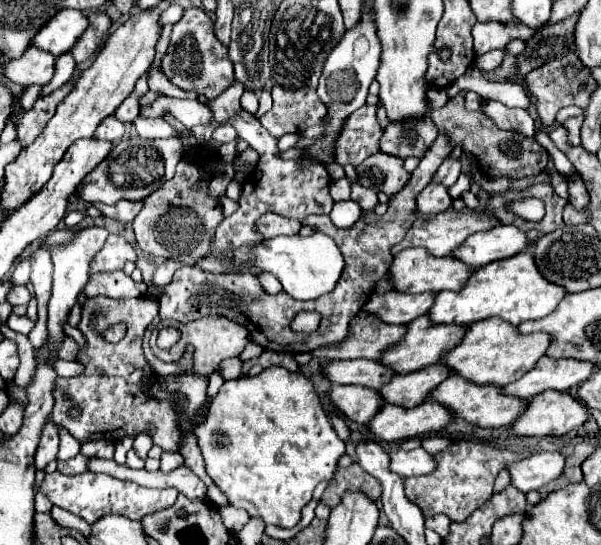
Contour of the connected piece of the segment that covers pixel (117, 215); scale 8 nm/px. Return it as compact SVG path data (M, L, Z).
M120 200L117 204L112 206L96 203L96 208L100 210L102 215L124 223L132 222L141 210L141 206L143 206L143 202L129 202L128 200Z

